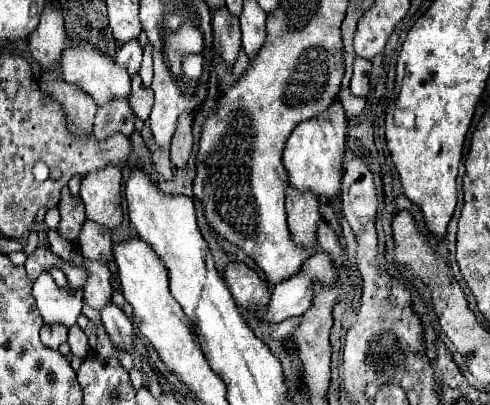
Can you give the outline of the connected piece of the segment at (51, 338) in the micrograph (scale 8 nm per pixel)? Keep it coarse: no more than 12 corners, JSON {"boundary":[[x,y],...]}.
{"boundary":[[43,325],[41,343],[57,349],[67,341],[65,325]]}

